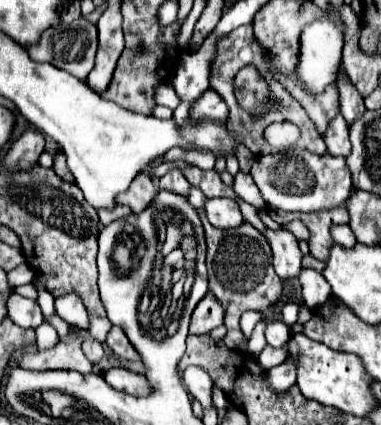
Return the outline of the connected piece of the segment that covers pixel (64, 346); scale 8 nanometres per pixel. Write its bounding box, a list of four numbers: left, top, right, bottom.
[17,332,93,374]

